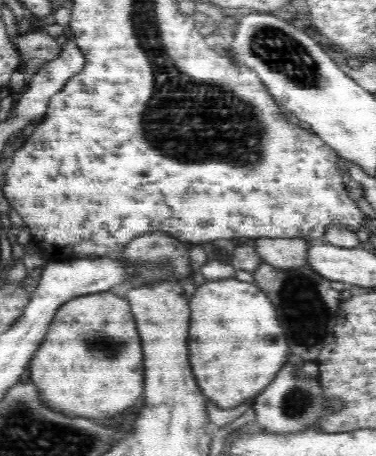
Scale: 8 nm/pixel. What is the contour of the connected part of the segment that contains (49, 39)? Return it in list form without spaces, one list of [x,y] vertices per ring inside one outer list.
[[[34,28],[32,32],[25,33],[20,36],[17,50],[24,62],[32,59],[42,59],[46,61],[53,61],[58,58],[62,52],[63,45],[58,44],[56,39],[41,28]]]

